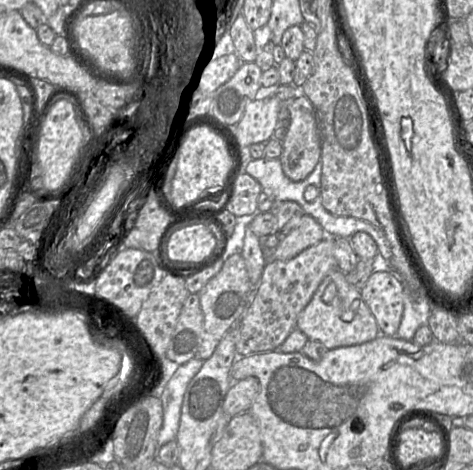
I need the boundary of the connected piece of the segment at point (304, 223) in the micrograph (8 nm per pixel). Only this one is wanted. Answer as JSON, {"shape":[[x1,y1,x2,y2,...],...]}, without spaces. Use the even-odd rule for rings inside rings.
{"shape":[[304,214,298,225,280,241,273,254,273,259,290,260,325,237,326,233,321,225,312,216]]}

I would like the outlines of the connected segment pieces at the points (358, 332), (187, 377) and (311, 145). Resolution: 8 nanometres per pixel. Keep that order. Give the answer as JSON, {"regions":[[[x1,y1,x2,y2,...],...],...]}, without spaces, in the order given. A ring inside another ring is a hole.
{"regions":[[[339,269,331,270,322,280,310,302,300,312,296,328,309,340,321,343,326,350,363,344,380,335,380,329,360,291,352,287]],[[195,357,180,365,166,383,161,395,163,422,157,439,157,451,166,443,176,439,185,391,192,378,200,371,203,362]],[[299,89,298,95,291,102,289,102,288,110,289,110,289,114,290,114,290,126,288,128,288,131,286,133,286,136,285,136,283,142,281,143,282,144,282,153,281,153,281,156,279,157,279,159,282,164,282,169,283,169,284,174,290,180,292,180,294,182,298,182,298,181,304,180,314,170,315,166,317,165,318,161,320,160,320,157,321,157,320,135,318,132,314,108,313,108,311,102,309,101,309,99,304,94,300,93,300,89]]]}

